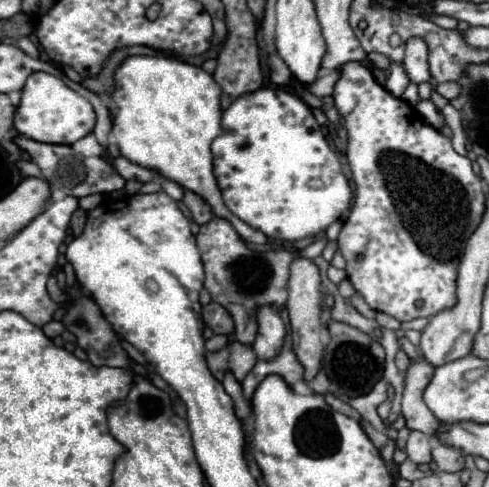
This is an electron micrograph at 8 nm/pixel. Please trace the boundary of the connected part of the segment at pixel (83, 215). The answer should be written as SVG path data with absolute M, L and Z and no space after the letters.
M77 208L71 216L71 230L75 236L79 236L79 232L83 232L83 226L85 226L85 220L87 220L87 212Z

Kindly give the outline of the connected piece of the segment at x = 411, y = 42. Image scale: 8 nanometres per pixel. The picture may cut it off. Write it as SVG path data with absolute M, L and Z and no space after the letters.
M409 38L405 42L405 60L403 60L403 68L407 72L407 76L411 78L411 82L421 84L427 82L431 78L429 74L429 64L427 64L427 42L423 38Z

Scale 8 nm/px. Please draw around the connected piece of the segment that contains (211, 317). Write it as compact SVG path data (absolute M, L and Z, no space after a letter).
M209 302L207 306L203 306L201 316L205 326L211 328L213 334L231 334L235 330L231 314L217 302Z

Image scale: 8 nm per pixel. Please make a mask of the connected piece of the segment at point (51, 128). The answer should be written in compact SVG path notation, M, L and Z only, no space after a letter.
M33 72L25 86L21 104L15 110L15 130L31 140L49 144L75 144L87 136L95 126L95 112L83 96L71 90L60 76L47 72Z

